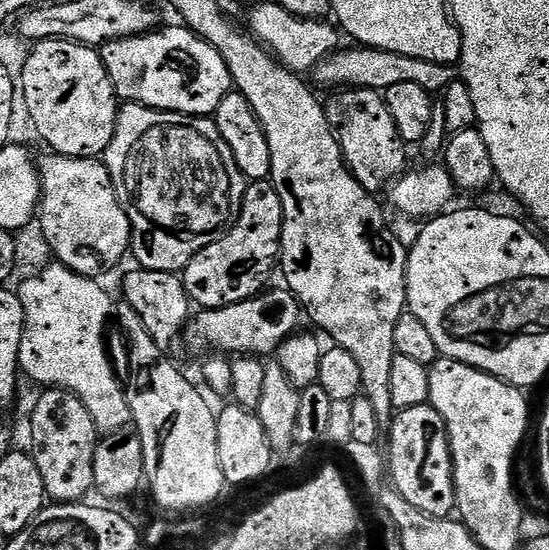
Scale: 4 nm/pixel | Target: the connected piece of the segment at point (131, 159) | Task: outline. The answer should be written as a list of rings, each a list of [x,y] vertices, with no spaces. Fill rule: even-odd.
[[[122,103],[117,109],[115,134],[107,146],[103,163],[113,179],[113,189],[125,203],[133,231],[131,256],[147,270],[184,273],[187,262],[207,246],[219,242],[236,224],[247,183],[235,166],[235,158],[223,142],[216,123],[204,116],[160,112],[142,104]]]

